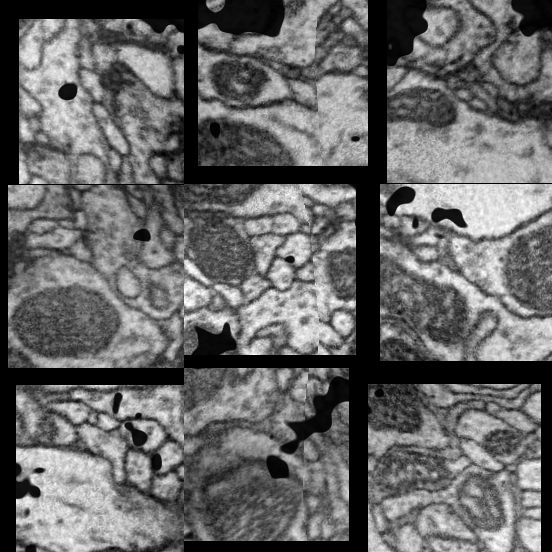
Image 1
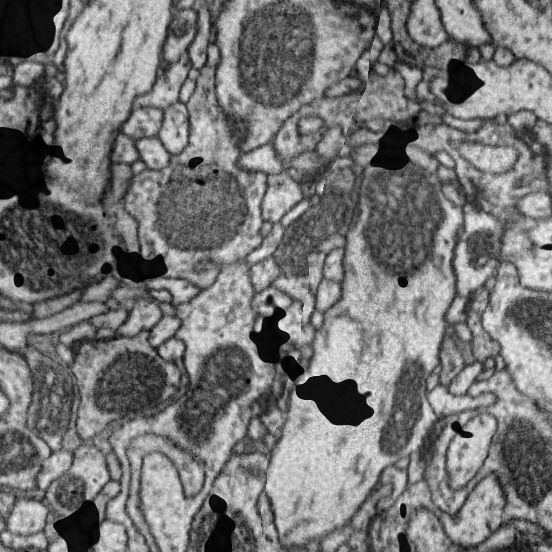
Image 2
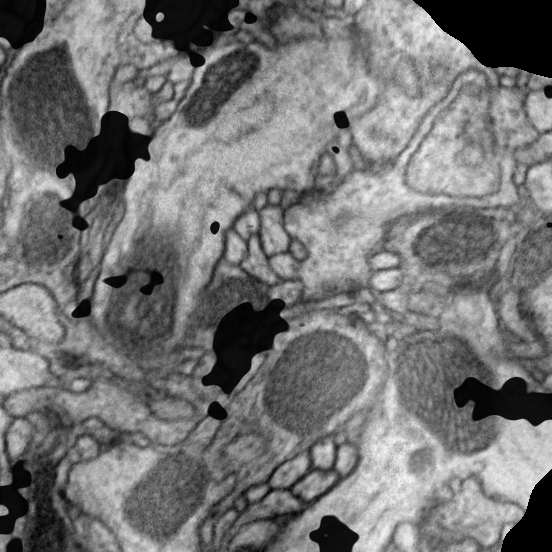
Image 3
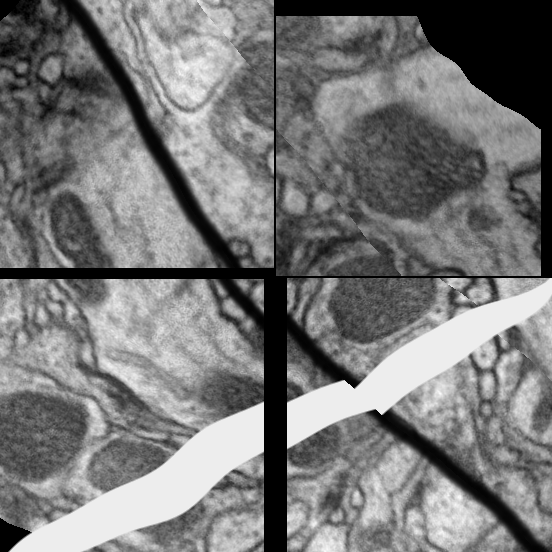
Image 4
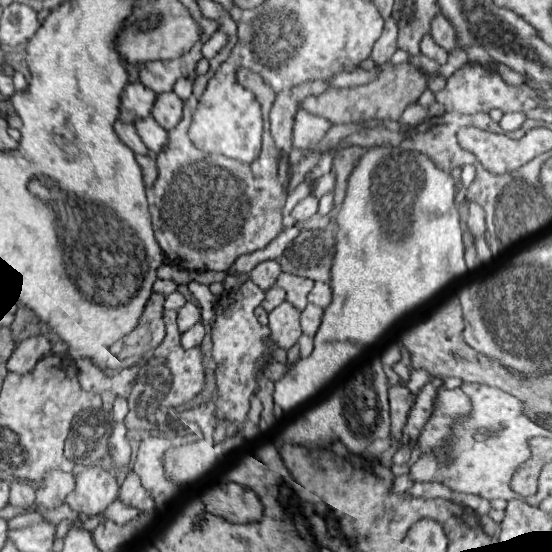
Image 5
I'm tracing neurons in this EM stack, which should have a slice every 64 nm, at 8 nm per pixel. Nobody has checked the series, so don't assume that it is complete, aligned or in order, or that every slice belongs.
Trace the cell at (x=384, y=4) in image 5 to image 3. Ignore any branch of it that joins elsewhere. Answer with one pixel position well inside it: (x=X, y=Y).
(x=61, y=471)

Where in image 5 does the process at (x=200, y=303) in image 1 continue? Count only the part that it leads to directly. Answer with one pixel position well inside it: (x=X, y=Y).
(x=306, y=209)

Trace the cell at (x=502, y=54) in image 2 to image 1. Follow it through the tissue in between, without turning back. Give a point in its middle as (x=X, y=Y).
(x=30, y=107)

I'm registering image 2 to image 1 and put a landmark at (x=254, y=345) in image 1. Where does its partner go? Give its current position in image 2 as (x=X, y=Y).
(x=203, y=267)

